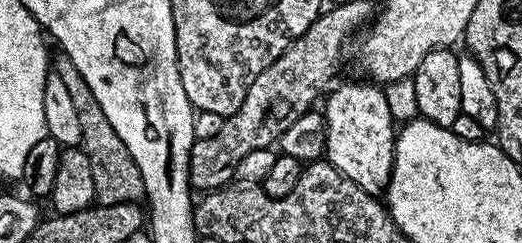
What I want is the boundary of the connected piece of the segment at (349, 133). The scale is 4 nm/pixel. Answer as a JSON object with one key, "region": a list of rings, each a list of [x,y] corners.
{"region":[[[375,83],[366,84],[343,85],[330,90],[327,109],[322,110],[327,130],[325,160],[337,167],[345,179],[353,179],[361,191],[383,195],[387,192],[395,162],[397,122],[389,115],[389,103],[385,103],[383,89]]]}

